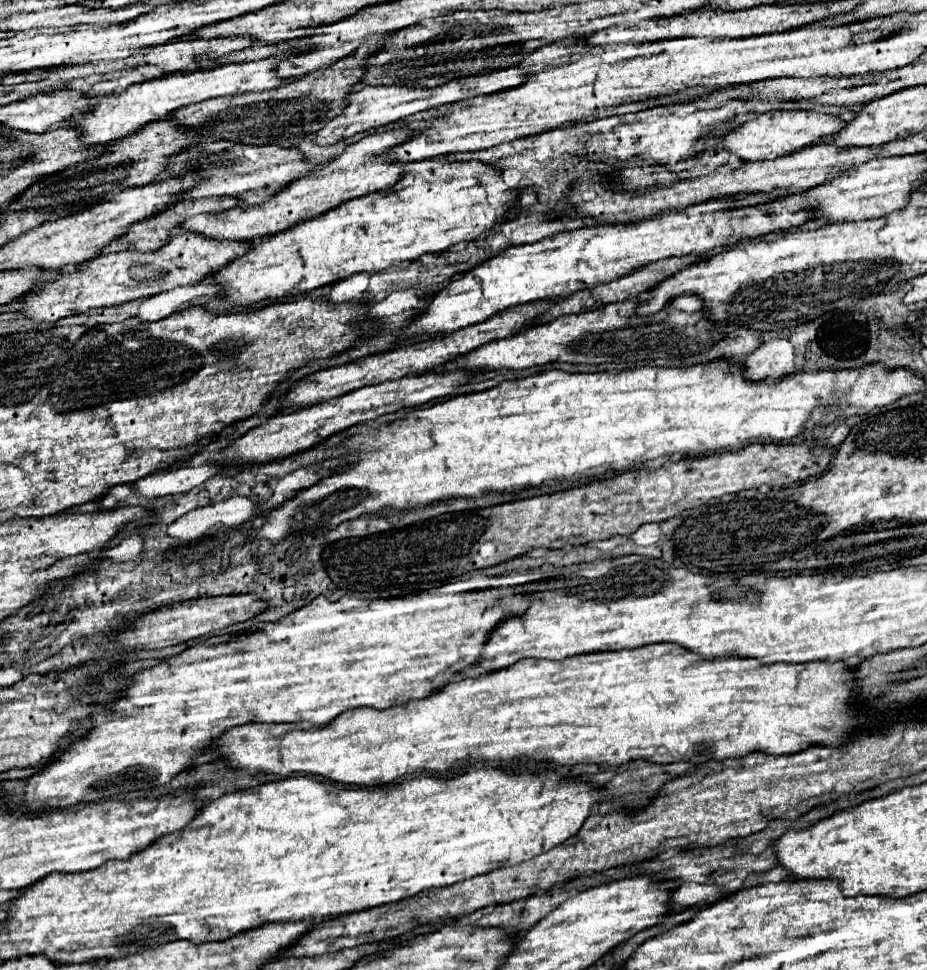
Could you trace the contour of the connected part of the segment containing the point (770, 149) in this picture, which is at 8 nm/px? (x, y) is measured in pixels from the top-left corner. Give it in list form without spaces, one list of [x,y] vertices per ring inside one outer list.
[[[774,111],[764,113],[754,121],[734,129],[724,137],[724,147],[746,161],[764,161],[764,159],[778,159],[782,155],[790,155],[800,151],[802,147],[816,145],[826,137],[836,135],[844,127],[844,121],[836,115],[816,113],[816,111]]]

